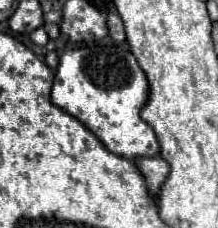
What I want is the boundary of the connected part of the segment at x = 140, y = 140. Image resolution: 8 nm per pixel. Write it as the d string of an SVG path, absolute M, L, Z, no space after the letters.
M82 46L68 50L60 56L58 68L54 70L54 84L50 100L54 106L62 108L70 116L78 118L112 154L122 158L136 156L156 156L160 152L158 140L154 138L154 130L140 118L140 110L148 98L148 82L138 62L128 50L120 46Z

